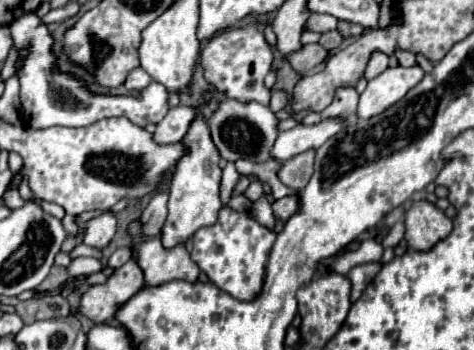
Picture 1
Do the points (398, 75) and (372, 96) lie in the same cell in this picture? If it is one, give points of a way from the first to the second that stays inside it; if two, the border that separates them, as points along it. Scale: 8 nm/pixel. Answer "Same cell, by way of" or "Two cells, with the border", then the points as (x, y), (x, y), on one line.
Same cell, by way of (385, 86)

